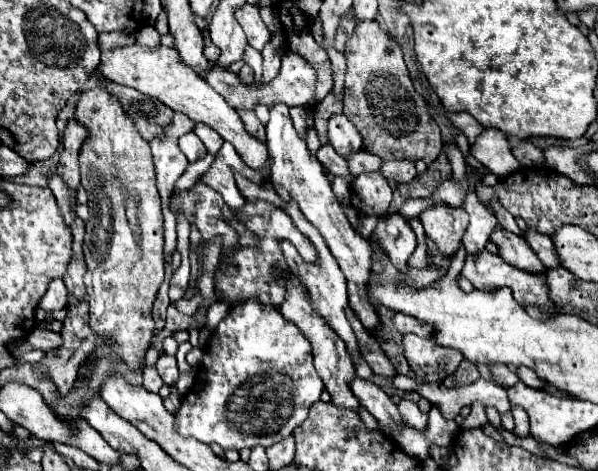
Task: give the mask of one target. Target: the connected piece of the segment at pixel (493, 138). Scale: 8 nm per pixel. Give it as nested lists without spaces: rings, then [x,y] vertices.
[[[484,129],[476,143],[470,147],[470,153],[492,173],[504,177],[516,171],[520,165],[514,159],[508,143],[508,135],[502,135],[500,129]]]

